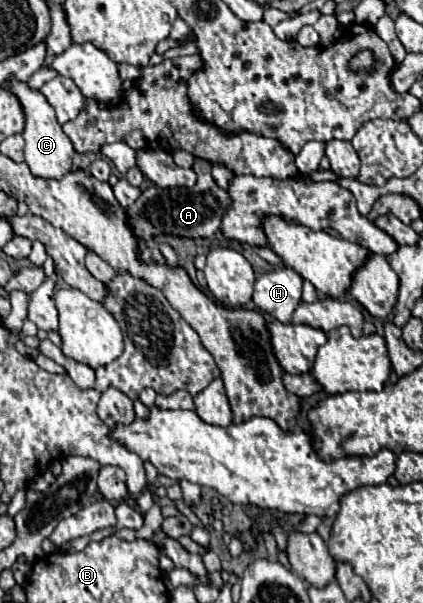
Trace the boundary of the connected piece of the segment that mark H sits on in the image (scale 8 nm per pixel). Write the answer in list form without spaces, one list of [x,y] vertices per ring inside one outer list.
[[[277,266],[255,282],[253,302],[259,310],[287,324],[301,302],[301,284],[303,278],[293,268]]]

